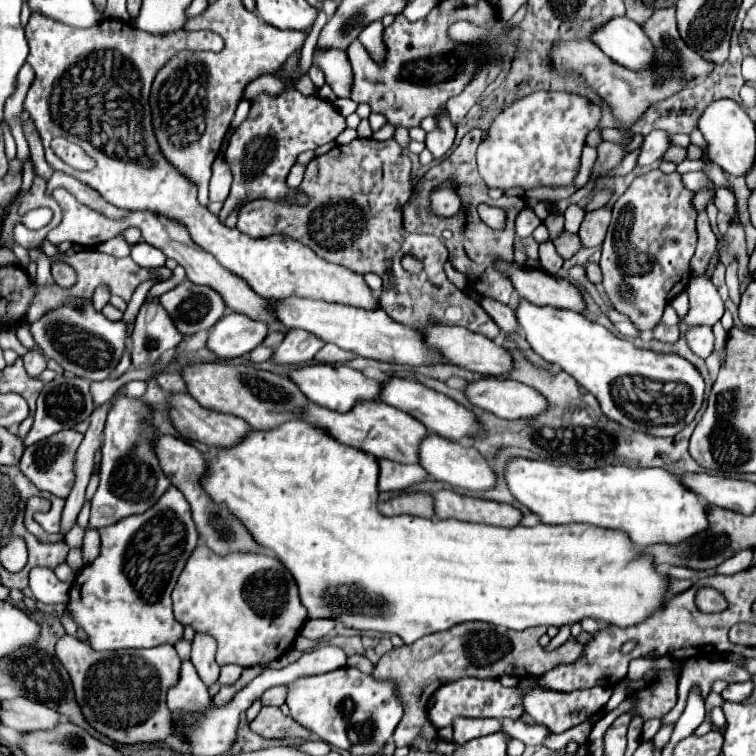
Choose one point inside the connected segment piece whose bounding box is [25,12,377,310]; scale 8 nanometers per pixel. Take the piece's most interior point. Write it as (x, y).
(92, 86)

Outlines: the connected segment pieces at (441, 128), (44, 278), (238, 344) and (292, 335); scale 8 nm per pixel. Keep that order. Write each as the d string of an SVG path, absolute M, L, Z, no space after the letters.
M437 116L437 126L427 132L427 148L433 152L435 158L443 158L445 152L453 146L455 140L455 124L449 116Z
M33 248L33 250L29 250L29 260L33 260L37 264L37 284L49 286L49 282L53 280L49 256L43 254L39 248Z
M229 312L213 326L207 346L219 358L237 358L257 348L265 340L267 332L267 324L251 320L239 312Z
M289 330L281 346L273 354L275 364L303 364L313 360L313 356L323 348L323 340L303 330Z

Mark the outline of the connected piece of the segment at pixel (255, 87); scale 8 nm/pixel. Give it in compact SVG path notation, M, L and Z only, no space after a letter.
M261 76L257 78L255 82L251 82L245 90L245 98L253 98L261 92L267 92L267 94L281 94L287 86L293 86L291 80L281 80L277 76Z

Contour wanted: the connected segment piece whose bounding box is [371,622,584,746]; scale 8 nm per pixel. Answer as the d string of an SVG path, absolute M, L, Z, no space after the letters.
M465 622L455 628L423 636L411 646L405 644L401 648L393 648L391 652L387 652L377 662L371 676L375 680L391 678L395 682L395 694L402 702L404 715L393 734L395 746L409 746L417 736L427 740L437 737L434 725L427 718L427 706L435 690L451 680L459 680L463 676L499 678L503 674L511 674L515 678L529 678L545 674L557 664L576 662L581 656L584 645L574 640L566 641L563 646L551 652L543 650L539 638L545 632L547 626L511 632L507 628L495 628L493 624L487 622Z

